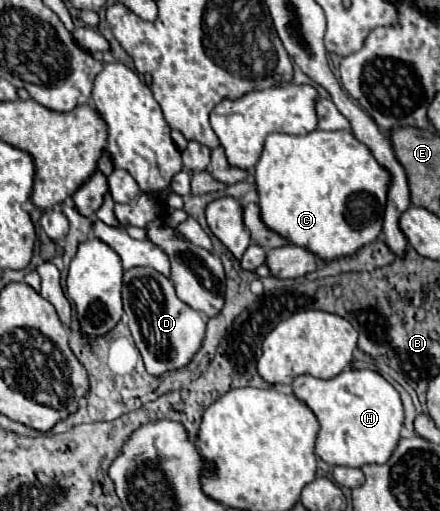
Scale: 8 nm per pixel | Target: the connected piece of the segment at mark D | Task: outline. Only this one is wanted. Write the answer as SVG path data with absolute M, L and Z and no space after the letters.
M134 267L124 271L122 301L124 313L128 315L128 327L150 375L158 377L164 371L184 367L198 351L204 339L206 321L198 311L176 297L172 281L162 273L152 267Z

